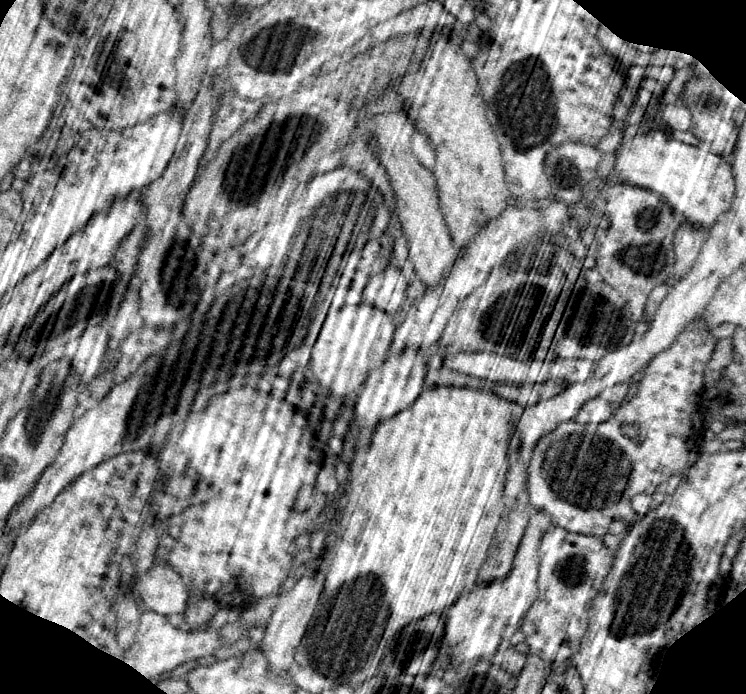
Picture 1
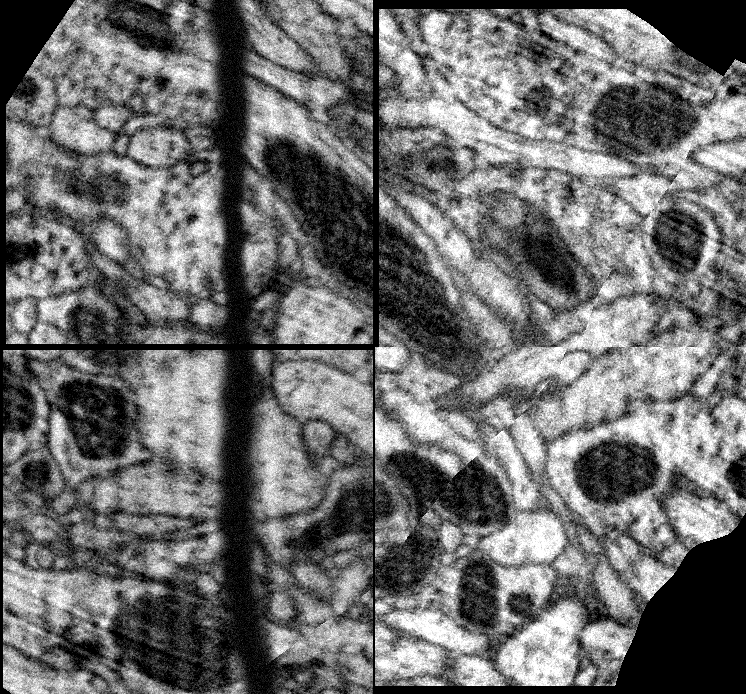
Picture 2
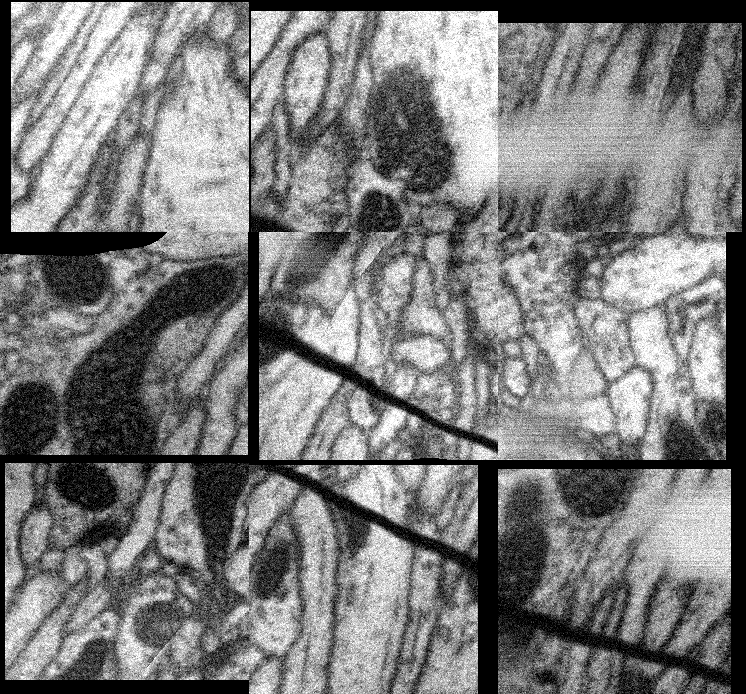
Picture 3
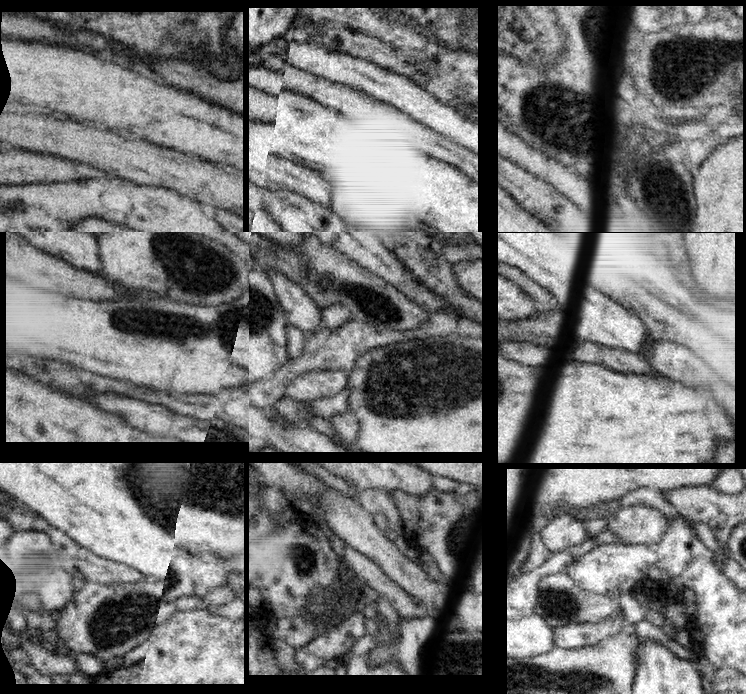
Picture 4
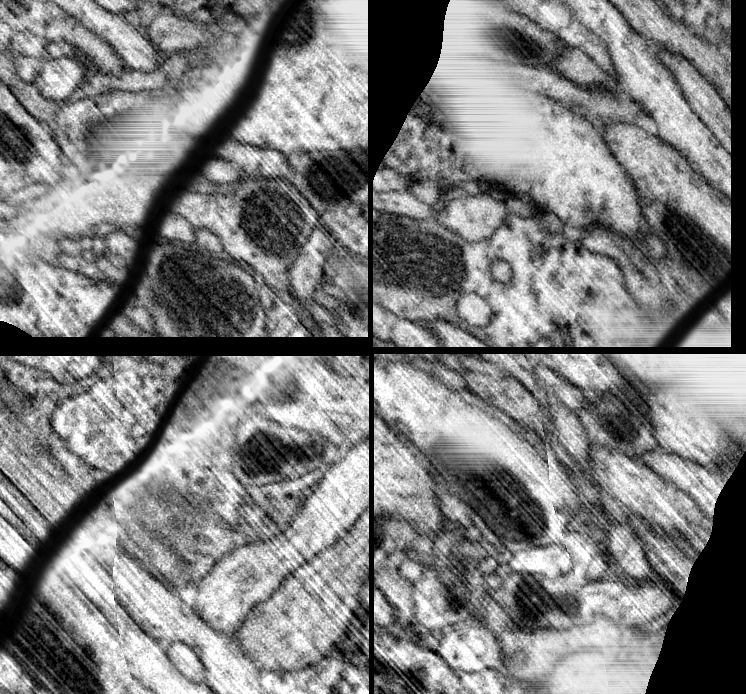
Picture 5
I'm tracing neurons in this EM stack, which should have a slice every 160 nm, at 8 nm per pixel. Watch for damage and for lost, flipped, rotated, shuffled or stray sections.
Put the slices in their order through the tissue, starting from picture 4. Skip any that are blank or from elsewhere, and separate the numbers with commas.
4, 3, 5, 2, 1

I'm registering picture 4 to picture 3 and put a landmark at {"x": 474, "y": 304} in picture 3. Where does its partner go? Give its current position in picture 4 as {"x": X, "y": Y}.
{"x": 169, "y": 643}

